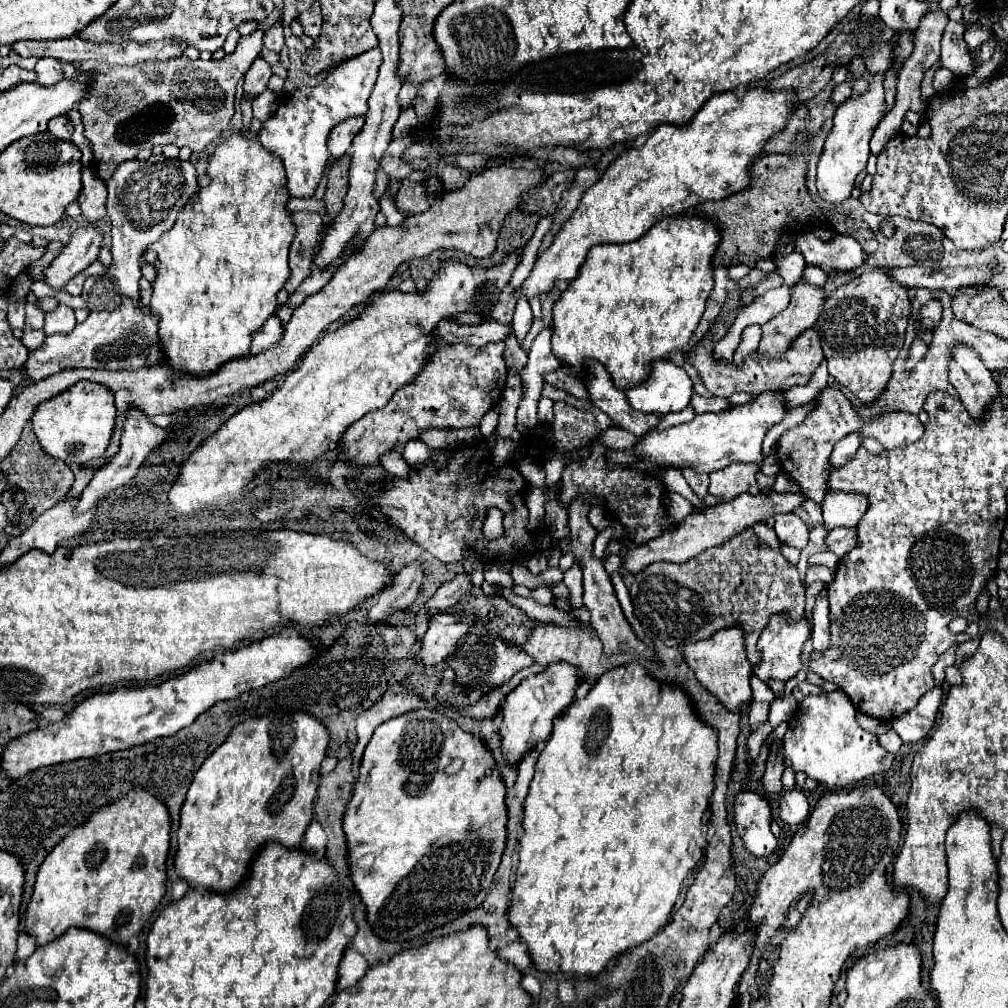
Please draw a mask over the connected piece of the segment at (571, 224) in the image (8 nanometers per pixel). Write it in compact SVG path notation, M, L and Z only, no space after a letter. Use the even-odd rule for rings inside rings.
M762 85L750 87L744 91L742 97L738 97L734 91L728 93L716 93L712 95L704 107L692 117L688 125L676 127L676 125L658 125L644 145L640 149L628 149L624 151L616 161L610 163L606 173L596 181L582 197L578 209L572 213L572 217L564 223L562 231L556 235L550 249L544 251L542 257L536 259L534 269L530 277L524 281L524 287L516 291L516 297L522 293L530 299L534 295L542 295L554 289L556 281L572 281L578 275L578 269L582 267L586 253L594 245L602 243L630 243L640 239L652 225L656 225L660 219L668 215L678 215L682 211L688 211L704 201L718 201L724 197L730 197L738 191L744 191L750 185L750 167L752 163L762 155L762 147L766 141L784 131L788 117L796 111L796 91L770 91Z

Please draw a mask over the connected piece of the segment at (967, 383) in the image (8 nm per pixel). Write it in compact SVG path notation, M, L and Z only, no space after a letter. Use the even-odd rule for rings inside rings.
M958 343L952 349L948 379L974 419L980 419L986 403L990 403L1000 393L992 373L984 367L978 353L964 343Z

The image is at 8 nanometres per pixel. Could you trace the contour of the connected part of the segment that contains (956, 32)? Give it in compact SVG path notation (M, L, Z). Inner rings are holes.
M948 21L941 40L940 67L954 71L956 75L968 77L974 73L970 51L962 39L962 33L966 31L966 23L954 23Z

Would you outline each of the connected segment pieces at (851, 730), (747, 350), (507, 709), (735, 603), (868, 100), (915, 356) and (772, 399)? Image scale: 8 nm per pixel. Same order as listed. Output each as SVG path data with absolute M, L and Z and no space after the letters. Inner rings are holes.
M844 691L806 697L798 703L798 711L788 721L788 727L790 729L782 739L786 765L792 765L794 771L806 771L808 777L830 789L854 787L860 781L892 767L894 755L880 747L878 735L864 731L856 723L856 707Z
M750 325L750 327L746 327L744 329L744 333L742 333L742 341L740 341L740 345L738 345L738 349L736 349L736 353L734 353L734 365L742 365L742 361L744 361L744 357L746 355L752 355L756 349L758 349L758 343L760 343L760 325Z
M566 661L548 663L548 667L542 673L522 679L522 683L506 697L506 703L502 705L502 721L498 723L498 731L502 735L502 751L510 763L520 761L530 749L534 749L542 739L546 739L552 733L552 721L574 701L578 681L578 667Z
M752 527L734 535L718 547L698 553L686 563L652 563L644 567L640 573L634 575L628 591L634 605L634 615L652 633L652 637L662 641L666 647L682 647L688 643L696 643L708 639L718 629L740 625L744 629L748 659L752 667L762 661L756 643L764 627L768 625L770 615L786 613L788 617L804 617L804 585L798 579L796 565L784 559L780 549L770 549L764 541L760 541Z
M876 73L872 77L872 83L866 93L852 95L846 99L834 115L832 131L824 143L824 153L818 163L818 195L828 203L842 203L850 197L850 191L854 187L854 181L860 171L866 169L866 161L870 155L870 139L882 117L886 115L884 105L884 73Z
M916 335L916 341L912 343L912 349L910 349L910 357L906 359L906 369L912 369L912 367L924 357L926 347L928 347L928 345L920 339L920 335Z
M776 391L762 393L746 405L736 405L724 413L700 413L690 423L674 425L666 431L652 431L636 445L636 453L660 467L692 467L700 473L712 473L730 463L762 463L762 439L768 429L784 419L788 405Z

